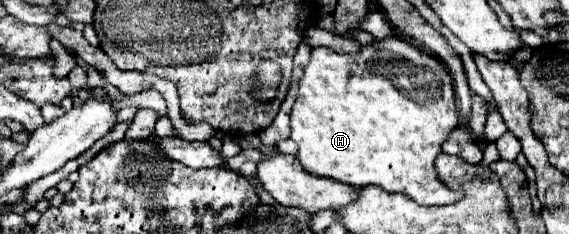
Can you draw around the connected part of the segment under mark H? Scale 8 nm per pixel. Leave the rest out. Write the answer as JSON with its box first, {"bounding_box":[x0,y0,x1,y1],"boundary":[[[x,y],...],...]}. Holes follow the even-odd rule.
{"bounding_box":[292,38,464,206],"boundary":[[[386,38],[364,46],[358,56],[344,56],[330,48],[314,48],[306,76],[300,80],[300,94],[292,108],[292,140],[298,144],[298,160],[306,172],[334,178],[352,186],[380,186],[386,192],[400,192],[422,206],[444,206],[458,202],[464,194],[450,190],[438,180],[434,160],[442,152],[448,132],[460,124],[448,68],[430,52],[404,40]],[[388,60],[408,60],[408,76],[394,74]]]}

